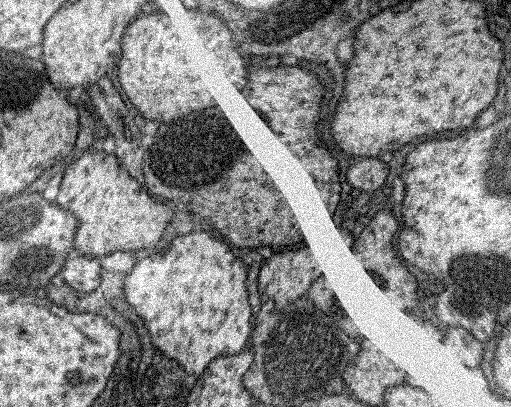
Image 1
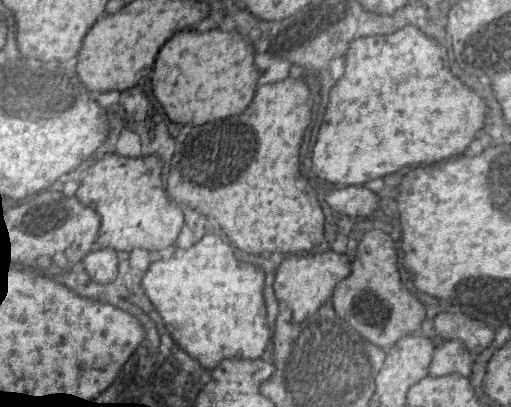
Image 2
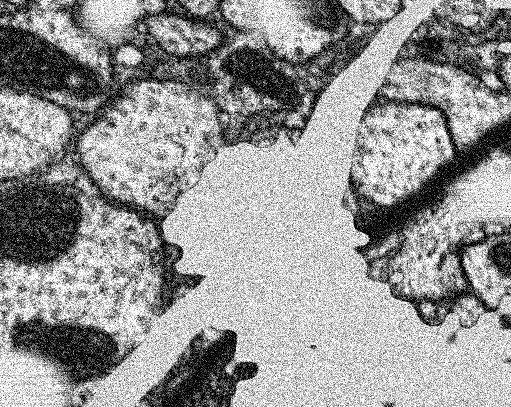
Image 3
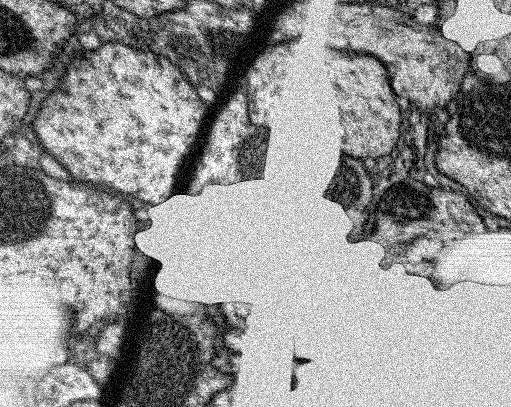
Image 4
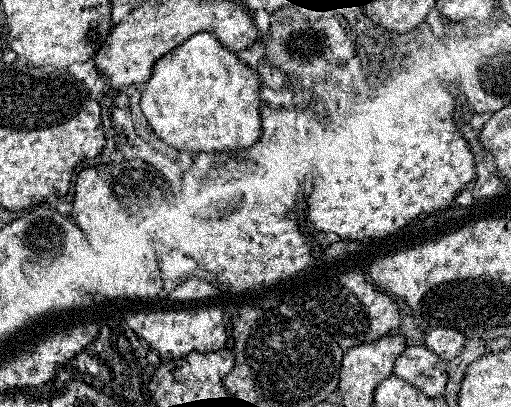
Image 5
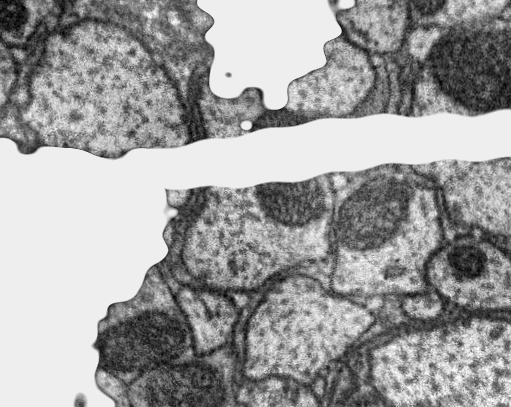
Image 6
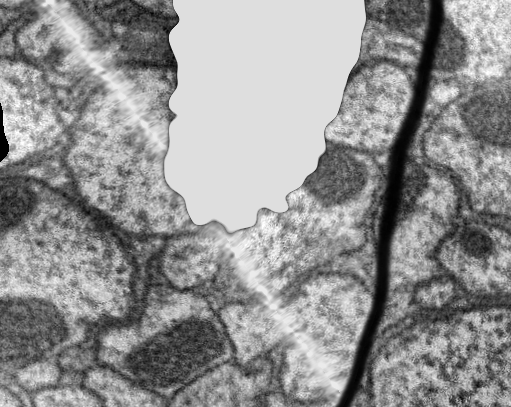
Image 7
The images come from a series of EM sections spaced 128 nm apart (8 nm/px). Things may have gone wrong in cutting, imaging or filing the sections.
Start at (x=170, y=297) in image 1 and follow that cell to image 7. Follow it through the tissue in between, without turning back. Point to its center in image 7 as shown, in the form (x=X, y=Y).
(x=335, y=337)

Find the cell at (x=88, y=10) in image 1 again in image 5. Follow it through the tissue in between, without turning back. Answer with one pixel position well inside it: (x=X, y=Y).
(x=157, y=27)

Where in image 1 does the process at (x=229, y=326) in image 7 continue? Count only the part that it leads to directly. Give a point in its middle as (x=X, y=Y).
(x=286, y=276)

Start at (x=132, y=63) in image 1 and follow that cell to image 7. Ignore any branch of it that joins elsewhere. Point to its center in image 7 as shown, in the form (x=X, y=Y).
(x=376, y=112)

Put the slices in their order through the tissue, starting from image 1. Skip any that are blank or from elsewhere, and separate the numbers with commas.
1, 2, 3, 4, 5, 6, 7

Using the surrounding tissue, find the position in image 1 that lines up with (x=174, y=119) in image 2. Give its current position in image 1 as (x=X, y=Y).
(x=150, y=110)

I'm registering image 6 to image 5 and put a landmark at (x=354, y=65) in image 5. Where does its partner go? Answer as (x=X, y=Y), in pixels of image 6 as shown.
(x=174, y=31)

